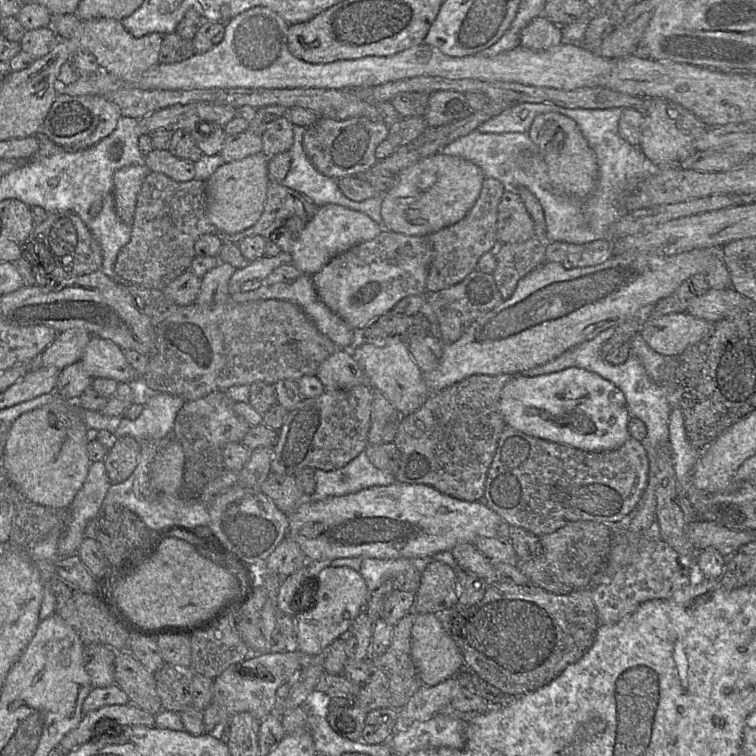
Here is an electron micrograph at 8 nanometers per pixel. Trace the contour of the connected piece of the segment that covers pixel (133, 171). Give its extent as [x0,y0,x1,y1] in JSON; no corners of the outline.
[113,165,149,225]

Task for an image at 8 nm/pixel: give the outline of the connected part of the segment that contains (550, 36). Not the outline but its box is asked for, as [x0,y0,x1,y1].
[518,16,562,52]

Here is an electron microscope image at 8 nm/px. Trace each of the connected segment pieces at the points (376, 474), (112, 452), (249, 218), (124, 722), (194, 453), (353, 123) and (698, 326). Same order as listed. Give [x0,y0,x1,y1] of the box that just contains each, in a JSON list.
[[310,450,394,502],[102,436,140,483],[205,152,270,233],[56,704,155,752],[171,393,249,501],[302,117,389,179],[639,312,714,356]]

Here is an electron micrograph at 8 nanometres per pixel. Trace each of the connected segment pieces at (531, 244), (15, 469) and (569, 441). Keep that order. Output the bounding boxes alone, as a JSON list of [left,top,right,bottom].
[[491,236,546,300],[4,396,91,508],[499,367,631,452]]

